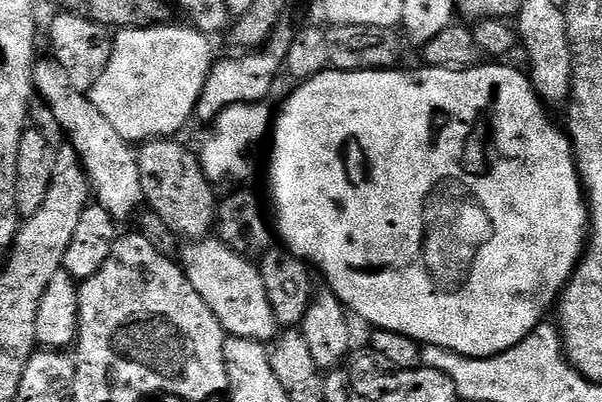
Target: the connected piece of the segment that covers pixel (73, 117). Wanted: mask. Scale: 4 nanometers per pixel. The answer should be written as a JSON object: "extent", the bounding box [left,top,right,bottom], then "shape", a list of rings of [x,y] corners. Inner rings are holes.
{"extent":[35,60,145,223],"shape":[[[36,60],[35,91],[40,98],[43,96],[44,103],[51,108],[52,119],[67,132],[67,137],[71,140],[68,141],[70,148],[77,151],[79,162],[91,180],[94,200],[105,207],[105,211],[109,211],[116,222],[123,223],[131,216],[134,218],[145,205],[136,146],[121,139],[113,123],[109,123],[109,119],[105,119],[105,115],[93,107],[90,96],[69,79],[65,67],[61,67],[58,60]]]}

